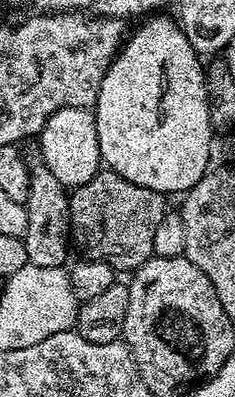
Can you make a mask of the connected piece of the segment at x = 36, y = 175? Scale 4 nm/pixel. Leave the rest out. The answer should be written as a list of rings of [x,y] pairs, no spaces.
[[[39,148],[27,150],[26,160],[30,179],[30,195],[25,201],[27,207],[27,235],[24,236],[29,266],[38,271],[61,268],[66,262],[66,245],[70,243],[69,192],[59,183],[46,167]]]

